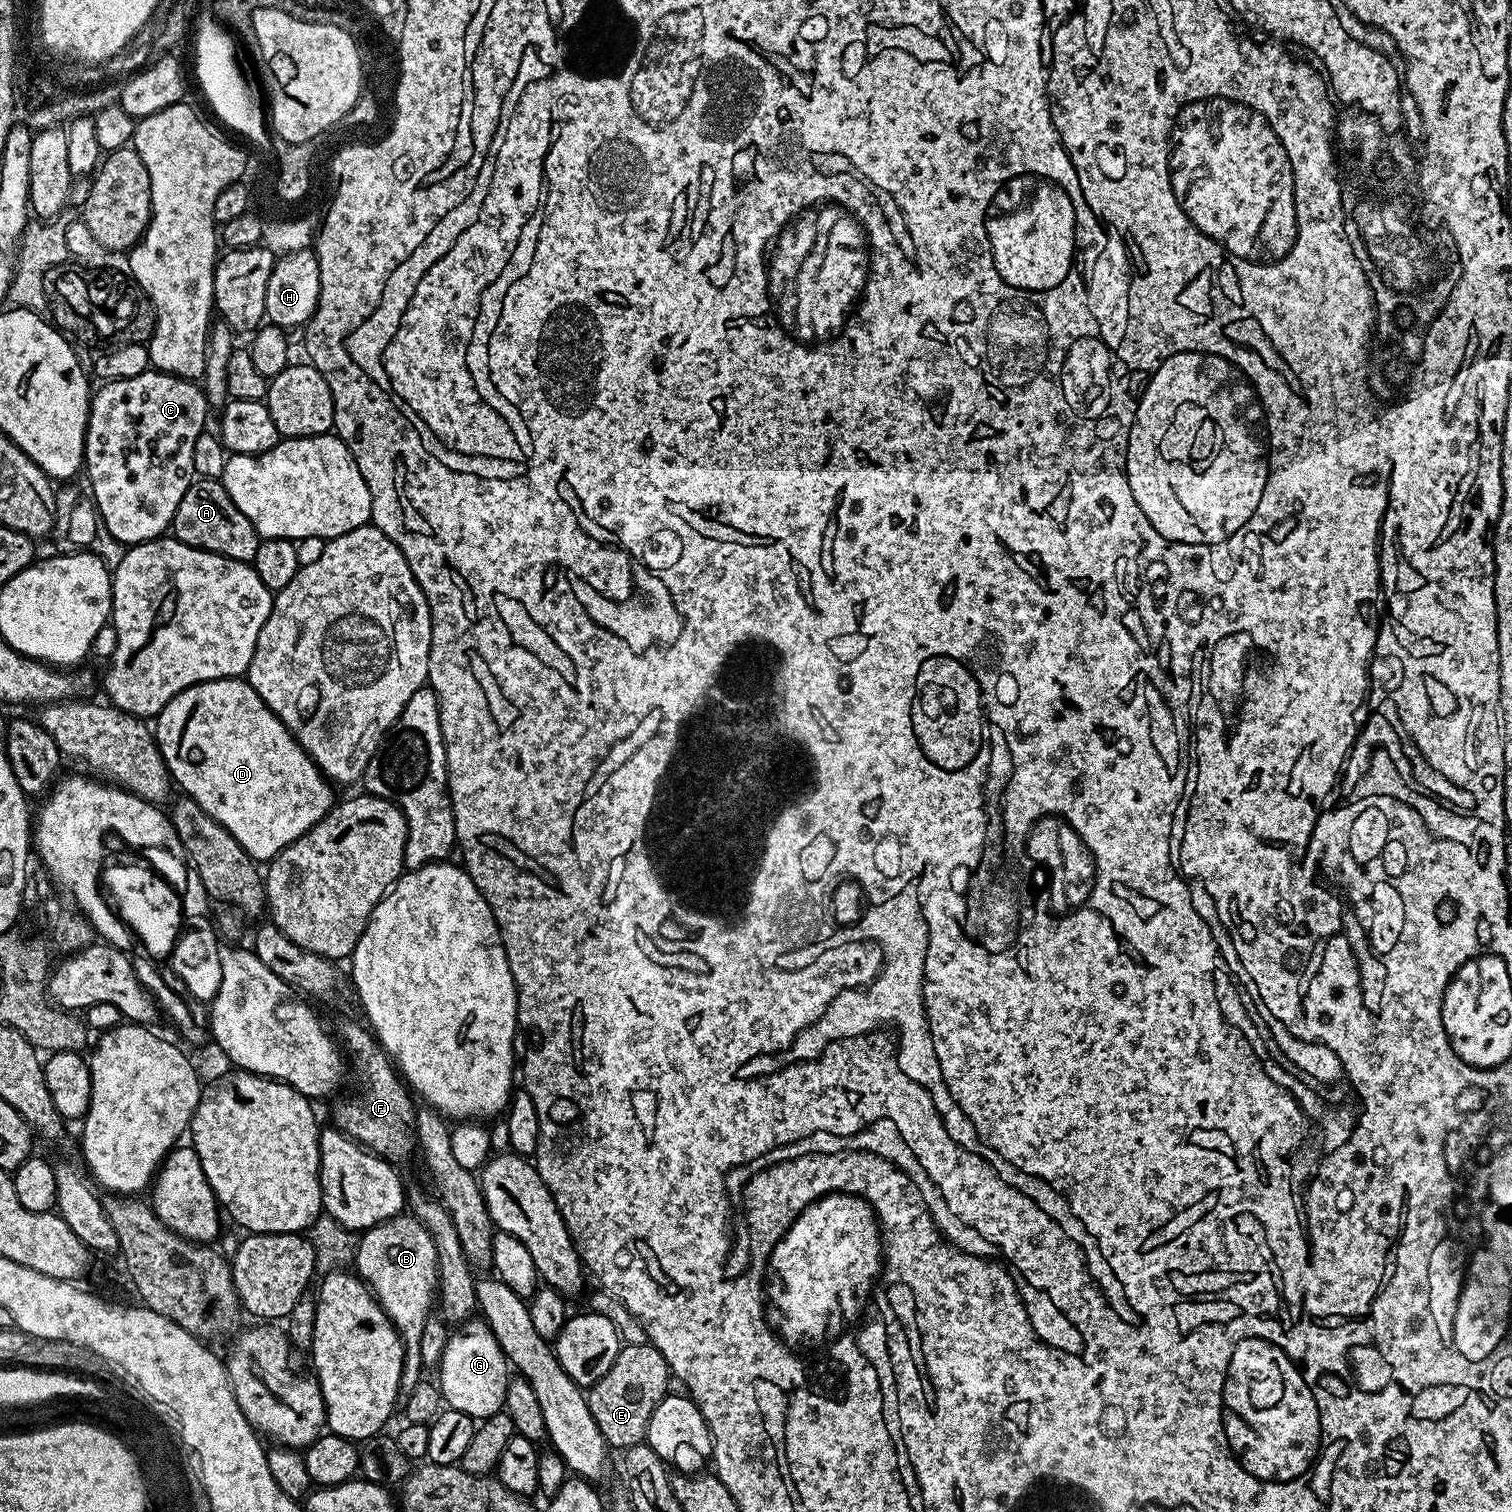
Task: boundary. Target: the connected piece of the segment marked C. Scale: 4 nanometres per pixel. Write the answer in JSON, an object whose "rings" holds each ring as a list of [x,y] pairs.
{"rings":[[[147,370],[138,374],[136,377],[122,378],[121,380],[109,380],[101,383],[101,388],[95,389],[94,395],[90,400],[88,409],[88,429],[84,439],[84,467],[83,471],[88,472],[88,484],[92,487],[91,499],[94,501],[94,507],[98,513],[99,519],[107,526],[114,539],[120,540],[125,546],[134,544],[145,544],[147,540],[154,540],[163,537],[169,531],[174,510],[178,510],[178,502],[182,502],[182,494],[192,484],[194,473],[192,463],[194,462],[194,442],[198,442],[200,433],[205,431],[206,424],[204,419],[210,413],[210,405],[207,396],[204,395],[204,389],[197,381],[184,380],[181,376],[171,376],[165,372]]]}

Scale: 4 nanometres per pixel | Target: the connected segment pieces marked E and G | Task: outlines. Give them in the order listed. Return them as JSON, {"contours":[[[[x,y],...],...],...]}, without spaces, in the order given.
{"contours":[[[[650,1342],[642,1345],[625,1343],[614,1366],[606,1370],[597,1384],[587,1389],[588,1409],[602,1430],[602,1438],[609,1449],[627,1450],[645,1443],[654,1410],[669,1395],[670,1369],[666,1358]]],[[[469,1318],[449,1335],[438,1365],[438,1387],[443,1403],[479,1422],[504,1408],[510,1365],[483,1318]]]]}

